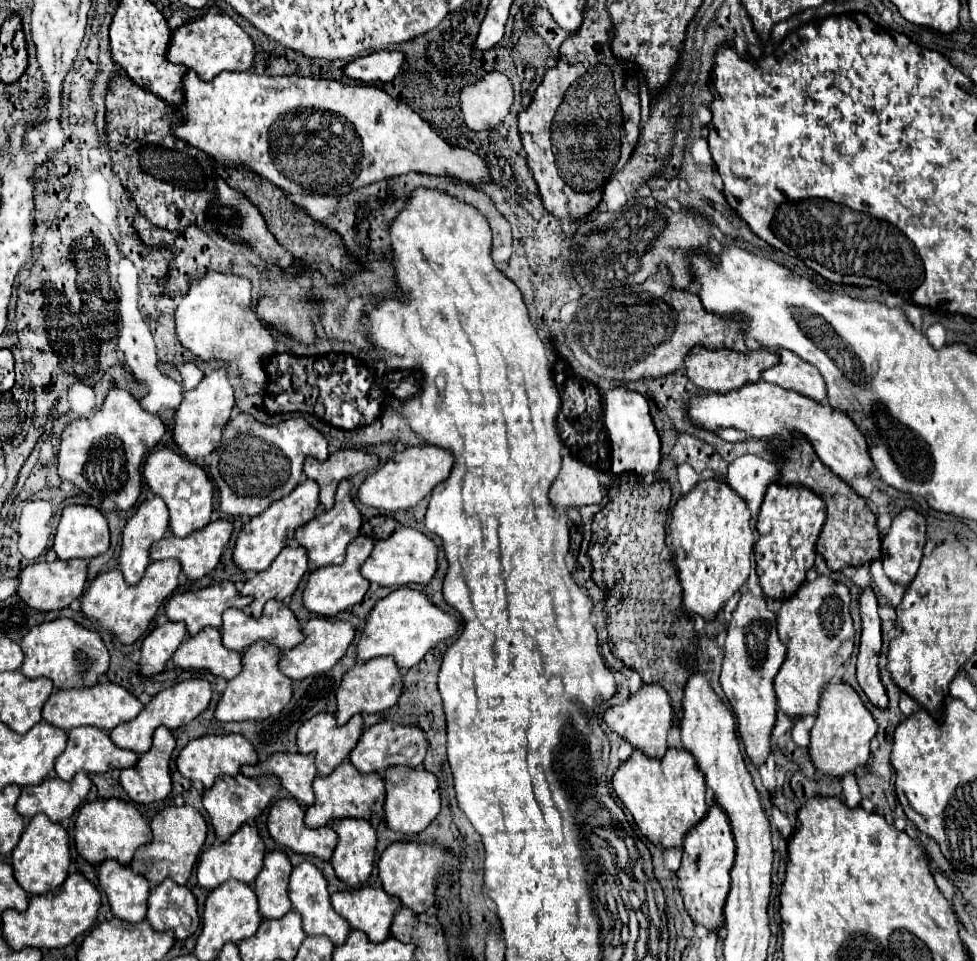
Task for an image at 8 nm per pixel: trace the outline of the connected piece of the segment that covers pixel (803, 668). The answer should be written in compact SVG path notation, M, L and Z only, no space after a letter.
M817 576L813 582L803 582L799 590L779 608L777 632L787 648L787 656L775 676L773 686L777 694L777 706L789 718L817 714L817 704L823 686L851 656L855 632L849 614L849 604L851 594L843 582L837 582L829 576Z

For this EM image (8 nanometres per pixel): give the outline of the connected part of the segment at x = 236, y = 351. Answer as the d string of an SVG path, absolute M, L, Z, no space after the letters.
M209 270L189 282L187 294L175 308L175 330L181 346L195 358L205 362L237 362L239 376L257 384L265 384L267 376L261 360L275 354L275 338L271 330L257 318L253 310L251 282L247 278L229 276Z

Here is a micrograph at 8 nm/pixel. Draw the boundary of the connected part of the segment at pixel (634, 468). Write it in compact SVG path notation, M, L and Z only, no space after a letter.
M625 388L609 390L605 392L605 400L603 400L603 420L611 440L611 474L623 476L633 472L639 478L647 478L655 474L661 462L661 442L649 414L647 400L633 390L625 390Z

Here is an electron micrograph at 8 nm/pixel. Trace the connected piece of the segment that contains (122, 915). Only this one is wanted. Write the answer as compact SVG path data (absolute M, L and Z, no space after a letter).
M105 860L99 868L99 884L109 898L115 918L129 924L145 920L147 896L151 888L143 876L135 876L129 866Z

